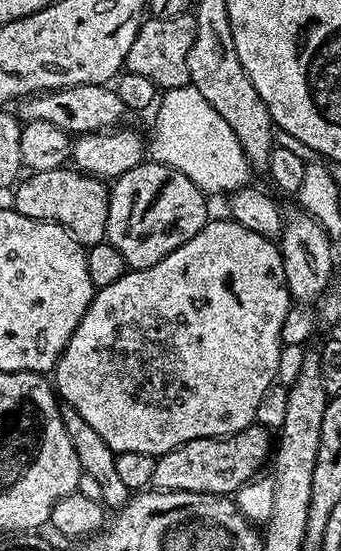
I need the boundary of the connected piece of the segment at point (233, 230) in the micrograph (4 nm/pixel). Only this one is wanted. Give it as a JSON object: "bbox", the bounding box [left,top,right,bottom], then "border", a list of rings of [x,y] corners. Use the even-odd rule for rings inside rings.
{"bbox":[54,219,294,458],"border":[[[231,219],[223,220],[207,221],[202,231],[194,235],[194,239],[170,251],[170,255],[154,263],[154,267],[125,271],[122,279],[114,279],[110,287],[95,290],[86,315],[82,315],[82,323],[78,323],[74,335],[70,335],[70,343],[66,343],[62,355],[56,360],[54,388],[63,404],[78,411],[78,415],[82,415],[82,419],[86,419],[86,423],[90,423],[90,427],[94,427],[94,431],[98,431],[98,435],[106,439],[115,454],[138,451],[157,458],[160,454],[169,453],[182,443],[190,443],[194,439],[229,437],[257,420],[256,412],[280,369],[282,323],[286,323],[286,315],[293,308],[294,302],[288,296],[284,257],[280,254],[279,244],[273,238],[258,235],[258,231],[250,231],[250,227],[242,227],[242,223]]]}

